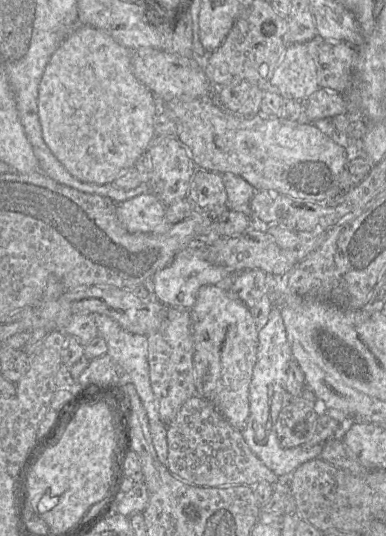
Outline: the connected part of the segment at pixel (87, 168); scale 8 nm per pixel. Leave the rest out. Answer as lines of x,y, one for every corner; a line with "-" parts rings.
80,26
60,43
44,70
38,90
38,116
44,142
66,170
83,182
112,184
124,171
134,166
137,159
148,150
152,140
156,137
154,119
158,112
158,99
135,77
130,58
131,51
119,44
109,33
91,26

